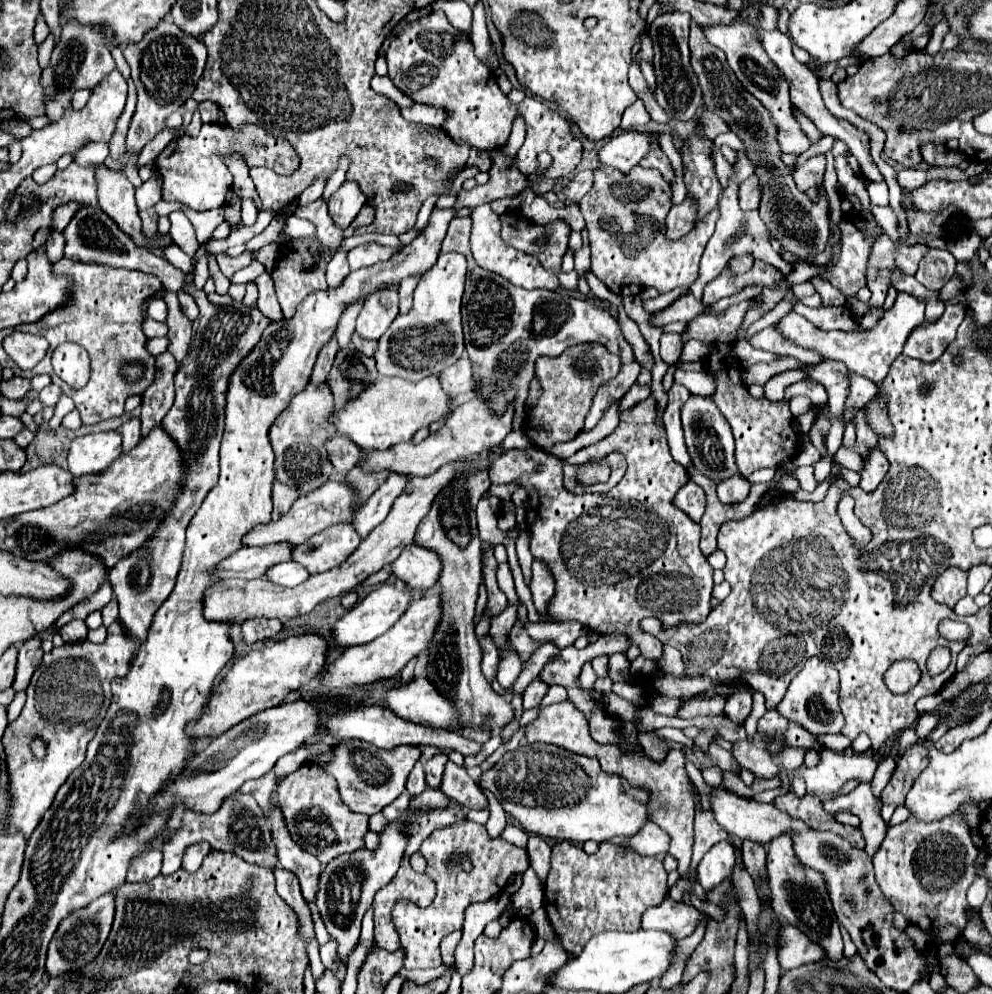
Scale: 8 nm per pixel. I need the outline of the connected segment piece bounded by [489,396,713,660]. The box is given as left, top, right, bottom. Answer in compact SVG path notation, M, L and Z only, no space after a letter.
M649 396L623 412L619 426L602 440L604 449L623 452L629 464L621 482L605 494L583 494L569 500L569 492L563 488L561 466L567 462L575 464L575 457L579 457L578 452L568 459L559 459L537 448L513 448L505 456L497 458L489 472L489 480L493 484L517 484L529 494L529 550L533 558L547 564L555 580L555 594L547 606L549 614L562 622L577 620L599 634L621 632L641 648L645 658L651 660L659 660L663 644L651 634L637 632L639 622L647 616L657 616L667 626L675 626L679 622L703 622L711 612L709 602L713 590L713 568L699 550L699 524L695 524L685 512L681 512L673 504L679 488L689 482L689 474L671 458L665 430L659 428L655 422L657 400Z

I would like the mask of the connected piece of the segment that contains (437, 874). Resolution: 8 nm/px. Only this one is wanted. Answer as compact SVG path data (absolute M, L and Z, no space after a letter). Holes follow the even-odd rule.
M471 820L459 822L457 826L451 826L449 830L437 830L437 834L431 834L419 850L425 860L427 868L425 874L435 882L437 896L427 908L419 908L417 904L409 900L397 900L391 912L391 920L399 934L399 946L405 952L403 966L405 968L437 968L441 966L441 954L439 954L439 942L453 930L459 930L463 926L463 914L465 908L477 900L493 898L497 892L503 892L509 878L517 872L525 872L529 868L527 850L517 848L503 838L491 840L487 836L485 826L479 826ZM459 854L467 854L471 860L471 870L463 870L459 866Z

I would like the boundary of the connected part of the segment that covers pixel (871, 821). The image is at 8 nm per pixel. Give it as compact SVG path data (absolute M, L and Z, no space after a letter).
M859 784L847 796L825 800L823 808L829 812L837 810L837 812L851 812L851 814L859 816L861 832L863 832L865 842L867 842L865 852L869 856L873 856L877 852L877 848L881 846L881 842L887 834L887 828L885 828L885 822L881 818L881 802L871 792L869 784Z

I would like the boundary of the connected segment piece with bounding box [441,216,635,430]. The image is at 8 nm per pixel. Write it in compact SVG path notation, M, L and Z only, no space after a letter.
M453 218L449 224L447 236L443 240L441 250L443 252L459 252L467 258L469 270L467 270L467 282L465 282L465 294L463 294L463 334L465 334L465 350L469 354L469 360L473 364L473 380L479 396L483 400L491 402L491 410L501 416L505 414L507 406L513 406L513 430L521 428L521 422L525 418L525 402L529 396L529 386L535 374L535 360L539 356L561 356L565 348L583 344L583 342L599 342L607 346L611 354L617 354L623 364L629 364L635 360L633 348L627 344L619 330L619 322L607 312L597 306L593 306L587 300L577 300L561 292L551 290L525 290L519 286L513 286L505 282L503 278L497 278L495 274L489 274L487 270L481 270L471 256L469 250L469 234L471 234L471 218Z

